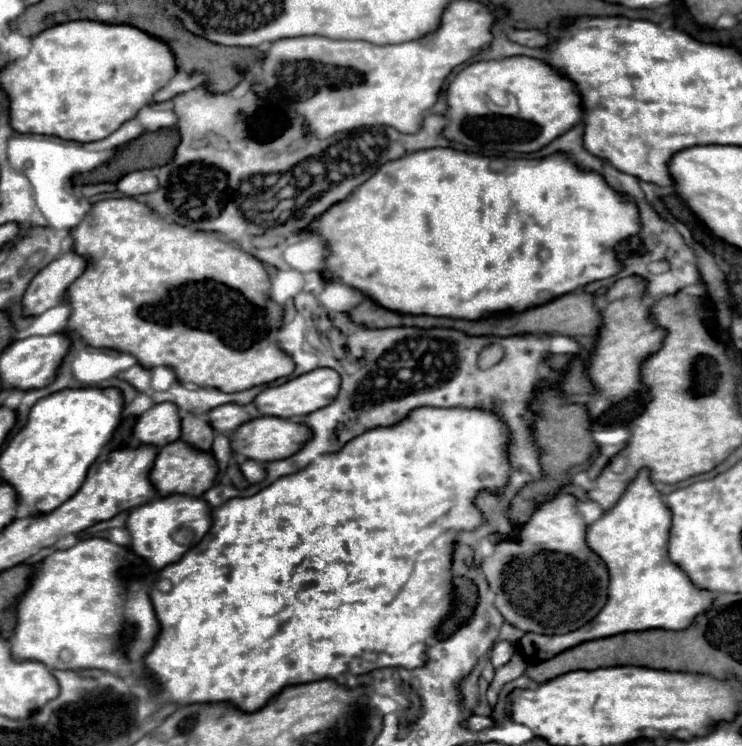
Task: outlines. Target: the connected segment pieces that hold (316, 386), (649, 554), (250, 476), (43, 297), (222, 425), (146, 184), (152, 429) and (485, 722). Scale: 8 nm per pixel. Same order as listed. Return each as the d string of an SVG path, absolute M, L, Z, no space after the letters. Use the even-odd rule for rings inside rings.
M316 368L312 372L306 372L302 376L296 376L288 380L286 384L280 386L270 386L256 400L252 402L260 414L264 416L280 416L280 418L296 418L296 416L306 416L314 410L320 410L338 396L340 392L340 374L332 368Z
M644 468L622 494L618 504L600 520L588 526L586 542L606 562L610 572L608 604L604 606L604 612L600 612L600 616L596 616L592 624L584 624L584 628L578 628L576 632L568 632L564 636L540 636L528 632L520 640L520 652L524 654L524 658L530 662L548 660L582 642L608 638L632 630L686 630L700 612L712 606L714 594L692 584L688 574L678 564L670 562L670 526L672 512L650 480L650 470Z
M246 460L242 464L242 472L248 482L262 482L266 478L266 466L256 460Z
M74 250L42 268L30 282L24 294L24 314L38 316L52 306L58 306L68 292L68 286L86 270L88 260Z
M224 404L220 408L210 410L208 418L210 418L210 424L214 430L232 434L240 424L250 420L250 414L246 412L246 408L242 404Z
M140 170L140 172L126 174L116 186L126 196L142 196L142 194L154 192L160 184L154 170Z
M172 402L154 404L138 418L134 426L134 436L142 444L154 444L158 448L178 440L180 438L178 406Z
M472 716L470 720L468 720L468 726L472 728L472 730L484 730L484 728L490 728L490 726L494 726L494 718L492 716Z

